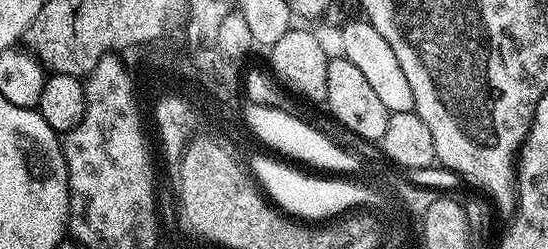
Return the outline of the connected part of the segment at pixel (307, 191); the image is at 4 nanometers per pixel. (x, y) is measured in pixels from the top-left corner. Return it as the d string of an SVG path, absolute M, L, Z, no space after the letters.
M262 152L257 158L247 159L249 173L257 180L260 187L272 198L272 204L280 202L284 208L290 208L293 216L302 219L328 219L342 215L342 208L354 202L370 204L369 194L355 189L350 178L333 178L304 171L283 159Z

